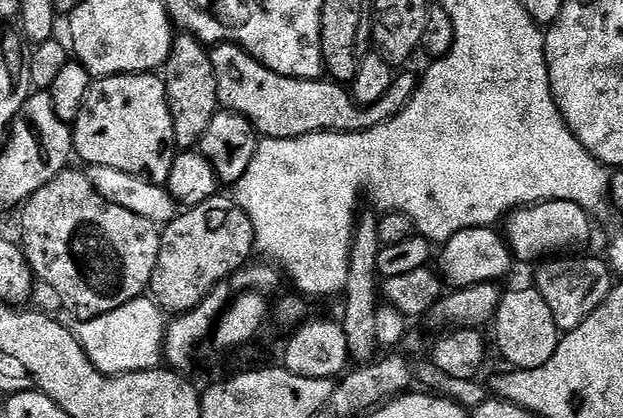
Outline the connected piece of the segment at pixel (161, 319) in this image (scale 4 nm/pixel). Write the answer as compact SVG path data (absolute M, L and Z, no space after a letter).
M150 297L133 299L117 310L94 319L82 320L74 316L68 319L65 322L66 327L83 346L91 363L103 373L121 375L142 372L160 367L164 359L167 320L161 308Z

